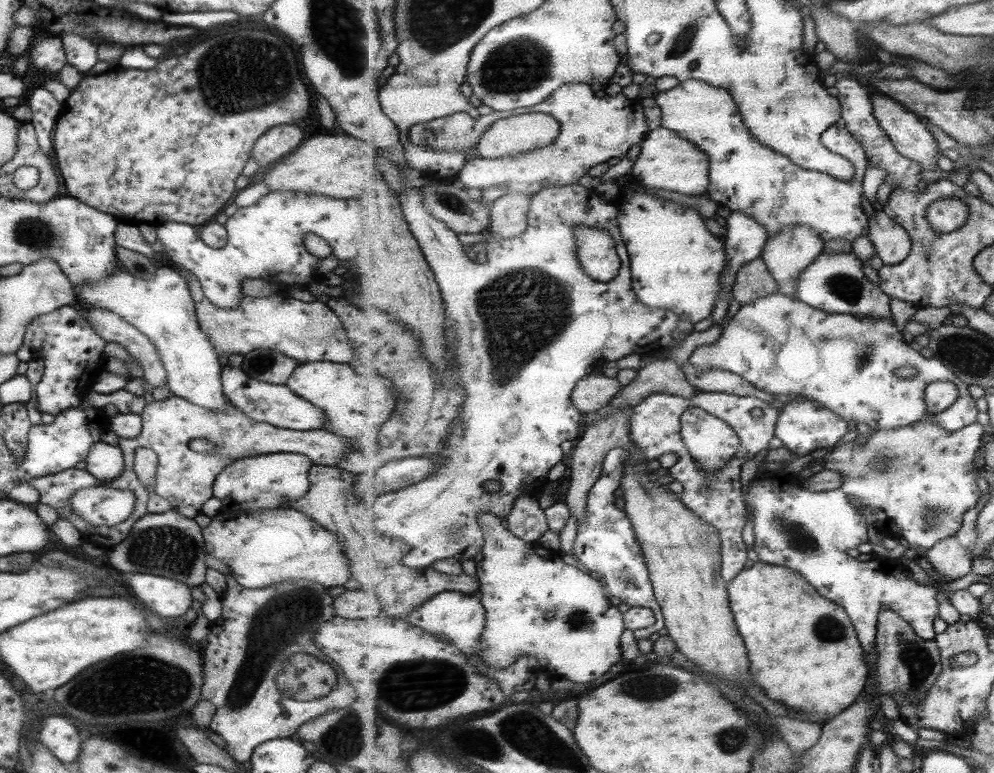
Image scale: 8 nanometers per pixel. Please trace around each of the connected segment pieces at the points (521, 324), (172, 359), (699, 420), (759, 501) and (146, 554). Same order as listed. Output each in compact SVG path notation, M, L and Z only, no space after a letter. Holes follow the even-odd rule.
M575 183L570 185L563 185L562 187L549 187L542 191L538 191L537 194L533 195L531 210L529 216L529 223L526 231L515 238L504 239L503 237L495 236L489 239L488 249L486 250L488 260L485 263L477 263L467 259L464 252L461 251L463 244L459 242L457 236L458 232L451 230L442 220L439 220L430 210L426 207L424 196L420 187L417 188L406 188L400 194L400 203L406 221L410 224L410 231L414 233L415 238L418 240L424 255L426 256L427 262L434 269L436 279L438 280L439 286L442 289L444 302L446 305L447 316L451 320L451 326L458 332L457 341L455 341L455 349L453 349L454 357L457 359L457 382L461 384L466 390L465 403L461 405L461 417L462 420L454 428L454 432L448 440L446 440L446 450L438 452L437 456L433 456L435 460L436 471L423 482L412 485L408 488L396 490L395 492L388 492L387 494L379 495L376 498L375 513L376 518L376 529L382 533L386 539L396 540L400 538L404 540L410 546L410 551L403 557L403 564L411 568L427 569L433 566L437 562L442 562L445 559L457 559L460 563L463 560L472 560L477 556L477 552L482 552L485 544L484 532L482 525L479 524L478 516L481 513L487 511L492 512L499 516L499 518L507 518L514 507L514 500L518 499L521 493L527 493L533 491L533 483L535 480L541 477L547 476L551 472L550 468L553 468L555 464L562 462L565 458L565 452L561 448L561 444L565 440L570 440L576 443L577 439L583 432L584 413L581 410L575 408L571 402L571 397L574 392L574 388L582 379L590 375L602 375L603 364L607 362L613 362L619 360L630 354L637 354L643 358L653 355L664 348L669 348L673 344L671 338L671 332L677 328L679 324L678 316L673 311L667 309L650 309L647 305L644 305L639 299L636 298L634 293L634 280L632 276L631 260L629 260L629 254L627 254L627 246L623 242L622 232L619 228L618 214L619 207L615 201L608 201L596 192L596 189L585 188L581 184ZM577 226L590 226L591 228L600 228L600 230L608 230L609 234L617 242L617 254L619 254L619 260L623 262L621 268L619 268L619 274L609 282L601 282L591 278L588 272L583 268L583 265L578 259L576 253L576 227ZM495 266L519 266L517 272L501 272L497 274L501 268L495 268ZM489 480L498 481L502 486L498 491L492 493L483 490L483 484Z
M119 266L108 278L75 286L75 296L87 304L106 308L118 314L125 322L143 333L155 348L158 360L161 360L167 378L165 388L170 390L170 396L175 395L178 398L183 398L183 400L187 400L195 406L201 406L205 410L219 410L221 412L225 408L227 400L222 393L219 358L211 346L211 341L207 340L207 336L199 328L188 284L174 267L161 267L154 274L154 277L151 277L151 280L143 280L131 276Z
M698 407L689 408L683 414L682 439L685 441L690 455L711 477L717 473L717 470L729 464L731 459L742 450L742 440L730 424Z
M761 470L750 482L746 502L748 508L753 508L753 549L761 562L795 568L815 588L819 588L823 596L842 605L870 660L877 655L876 635L881 609L898 612L925 640L936 637L933 622L939 616L937 588L905 577L903 567L895 571L886 565L886 559L873 557L861 561L845 553L849 548L868 542L867 524L870 522L869 516L863 515L864 510L851 505L847 493L841 489L815 492L801 488L801 483L795 480L791 480L793 488L785 486L782 479L766 486L762 475Z
M168 509L161 513L145 513L129 529L127 536L111 548L105 556L106 566L113 566L119 572L147 572L181 581L190 589L204 582L206 565L202 530L193 521Z

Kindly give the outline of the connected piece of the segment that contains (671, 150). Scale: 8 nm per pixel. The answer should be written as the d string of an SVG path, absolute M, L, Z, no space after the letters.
M661 126L649 132L640 146L641 151L632 167L631 176L641 185L693 196L707 194L710 187L710 156L694 142Z

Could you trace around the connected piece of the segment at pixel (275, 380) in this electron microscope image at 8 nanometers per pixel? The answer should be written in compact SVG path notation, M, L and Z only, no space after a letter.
M257 348L243 355L240 370L248 378L268 384L285 385L291 372L299 365L279 352Z

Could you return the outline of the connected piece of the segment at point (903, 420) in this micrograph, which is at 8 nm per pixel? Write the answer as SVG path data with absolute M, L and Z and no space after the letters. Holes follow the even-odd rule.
M773 293L757 298L749 304L740 305L736 313L724 324L719 341L713 345L701 346L688 354L688 361L701 372L707 368L721 367L721 370L735 372L751 382L755 388L771 394L789 394L806 396L831 409L843 417L847 423L866 423L875 431L903 428L933 420L949 432L961 430L970 424L977 423L977 404L969 394L969 385L954 374L954 370L944 361L927 360L921 352L909 346L908 336L899 332L895 321L881 317L860 317L854 314L833 314L815 308L795 297L783 293ZM901 367L912 367L916 375L908 379L895 376L895 370ZM935 382L953 382L959 389L959 399L954 408L931 417L926 404L926 389Z

